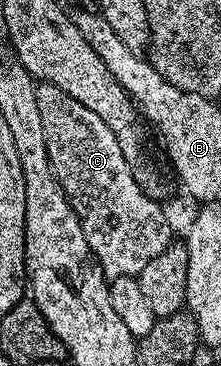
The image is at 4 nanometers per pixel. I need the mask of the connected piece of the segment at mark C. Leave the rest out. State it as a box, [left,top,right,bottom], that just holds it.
[36,82,172,280]

